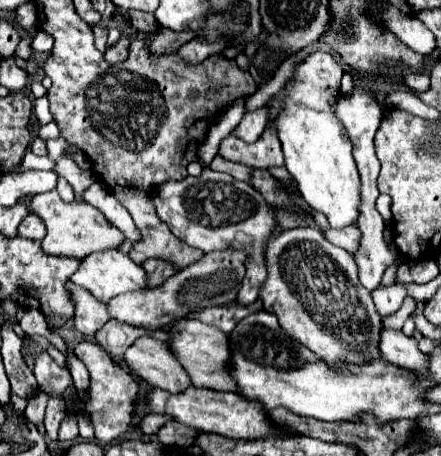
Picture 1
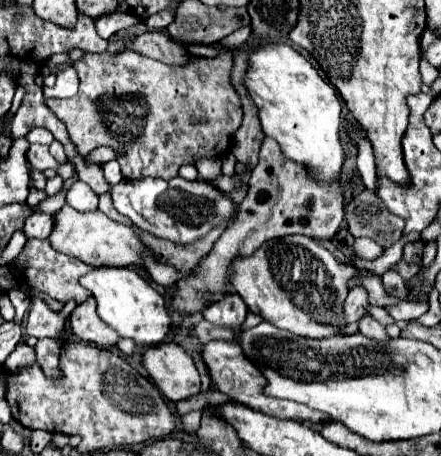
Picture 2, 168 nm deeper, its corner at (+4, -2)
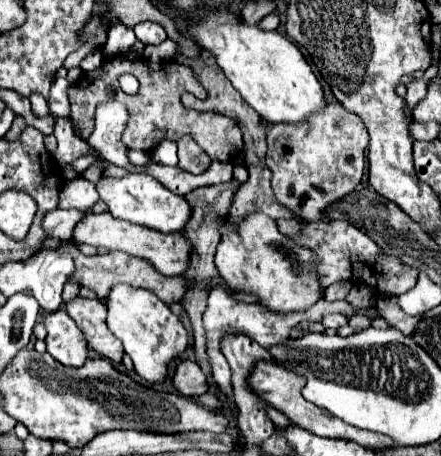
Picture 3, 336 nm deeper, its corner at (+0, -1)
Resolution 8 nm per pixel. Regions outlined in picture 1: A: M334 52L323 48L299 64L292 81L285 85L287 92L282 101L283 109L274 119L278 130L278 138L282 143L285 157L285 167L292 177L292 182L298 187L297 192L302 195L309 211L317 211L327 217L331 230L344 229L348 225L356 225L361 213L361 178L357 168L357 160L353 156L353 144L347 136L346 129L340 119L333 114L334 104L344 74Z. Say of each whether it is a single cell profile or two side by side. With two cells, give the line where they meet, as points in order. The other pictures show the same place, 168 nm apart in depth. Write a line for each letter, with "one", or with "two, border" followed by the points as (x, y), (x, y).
A: one

